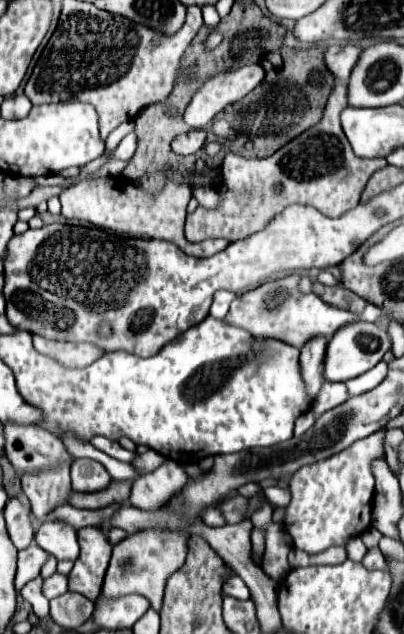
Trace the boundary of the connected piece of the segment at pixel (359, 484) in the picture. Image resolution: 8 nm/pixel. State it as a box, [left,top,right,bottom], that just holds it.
[283,430,385,554]

